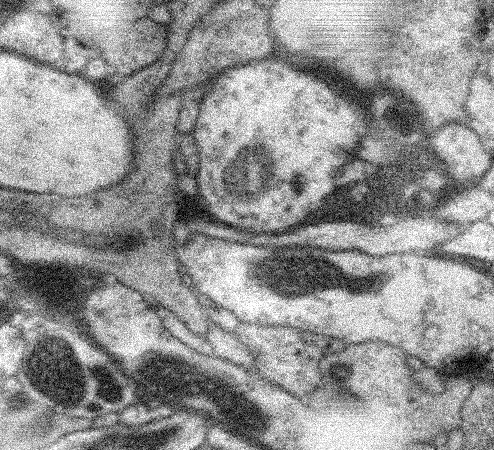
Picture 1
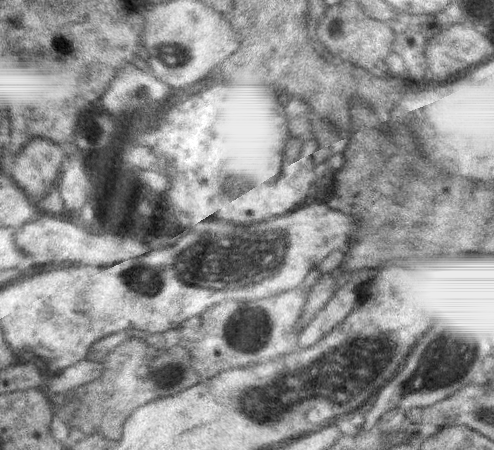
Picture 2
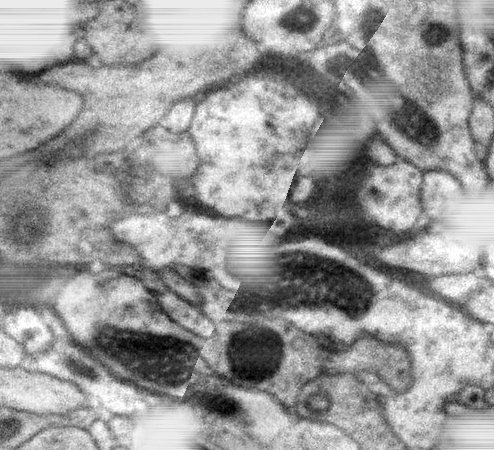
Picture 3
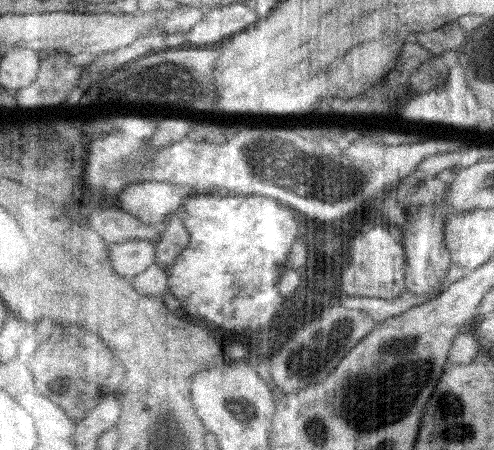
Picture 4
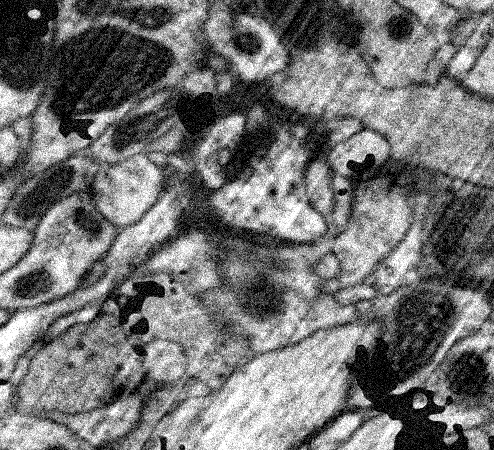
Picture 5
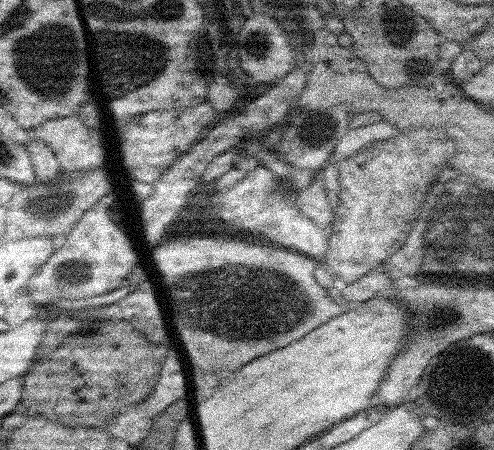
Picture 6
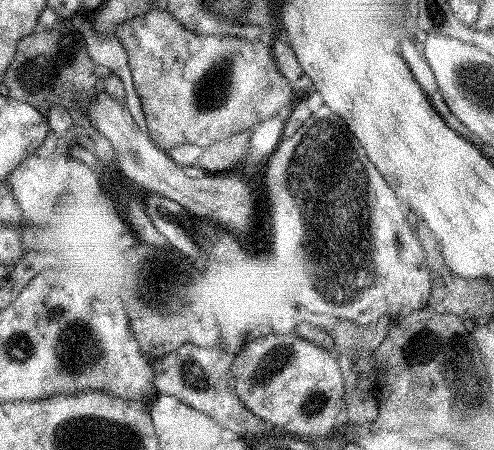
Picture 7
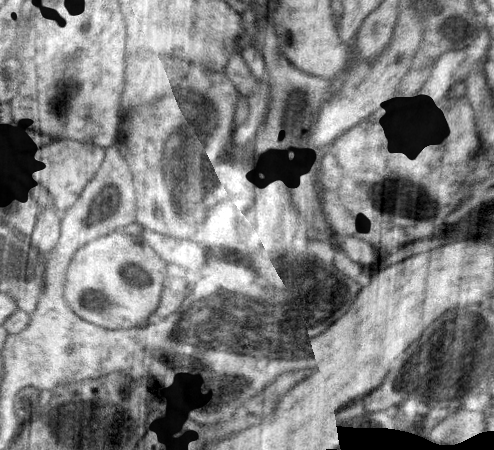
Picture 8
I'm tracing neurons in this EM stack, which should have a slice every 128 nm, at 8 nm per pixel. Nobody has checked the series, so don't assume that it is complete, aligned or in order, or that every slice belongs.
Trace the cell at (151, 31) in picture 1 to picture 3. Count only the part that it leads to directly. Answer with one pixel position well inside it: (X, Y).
(123, 32)

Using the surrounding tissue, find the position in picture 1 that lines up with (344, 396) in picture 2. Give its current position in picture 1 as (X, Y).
(171, 396)

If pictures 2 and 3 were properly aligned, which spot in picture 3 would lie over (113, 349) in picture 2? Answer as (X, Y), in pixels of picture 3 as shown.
(385, 373)

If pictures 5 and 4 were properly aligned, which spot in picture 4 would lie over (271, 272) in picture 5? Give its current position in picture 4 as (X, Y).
(242, 159)

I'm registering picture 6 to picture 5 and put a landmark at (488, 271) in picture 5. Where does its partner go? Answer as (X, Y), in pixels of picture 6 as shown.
(481, 272)

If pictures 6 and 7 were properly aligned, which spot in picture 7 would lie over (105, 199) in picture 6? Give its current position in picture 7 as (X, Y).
(237, 406)

